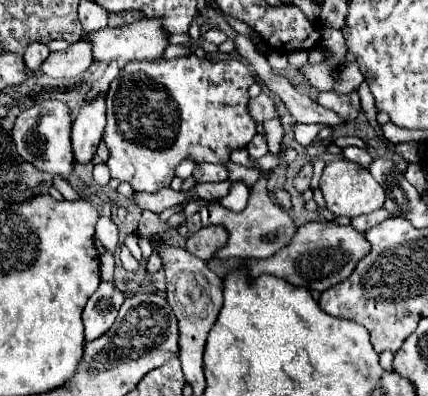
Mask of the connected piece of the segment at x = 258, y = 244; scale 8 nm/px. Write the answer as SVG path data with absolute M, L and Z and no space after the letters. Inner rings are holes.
M261 172L261 175L254 185L254 191L250 193L248 207L240 213L232 213L220 205L210 205L200 209L200 218L202 227L209 225L222 225L230 233L228 243L216 251L216 257L228 259L228 257L242 257L242 259L268 259L282 247L286 247L292 241L292 235L296 233L296 225L290 219L290 215L272 203L268 197L267 182L269 179L268 172Z

